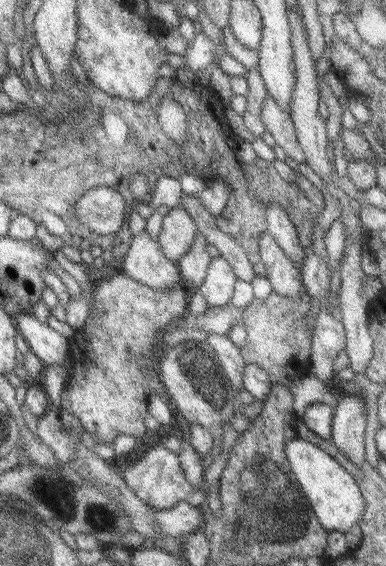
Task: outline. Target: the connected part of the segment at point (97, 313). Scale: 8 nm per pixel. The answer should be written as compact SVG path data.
M123 273L99 278L95 284L93 315L68 339L72 369L60 394L61 408L77 418L81 429L87 431L93 441L112 445L119 433L133 437L143 435L147 401L152 393L170 406L159 381L156 353L165 348L161 335L169 331L175 320L187 314L188 294L187 287L177 285L166 291L154 291Z

